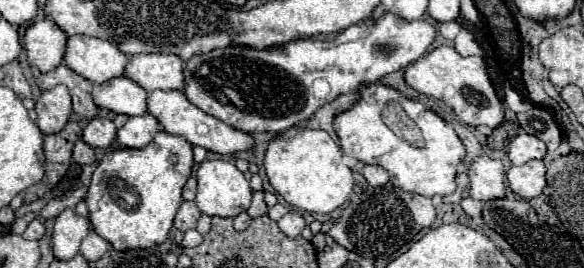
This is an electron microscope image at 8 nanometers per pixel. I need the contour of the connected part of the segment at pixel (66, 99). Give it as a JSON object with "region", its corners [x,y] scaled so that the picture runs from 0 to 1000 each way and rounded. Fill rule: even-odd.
{"region":[[[96,321],[89,336],[72,343],[68,373],[62,381],[62,463],[75,500],[96,500],[103,493],[123,425],[123,381],[120,343],[113,321]]]}

